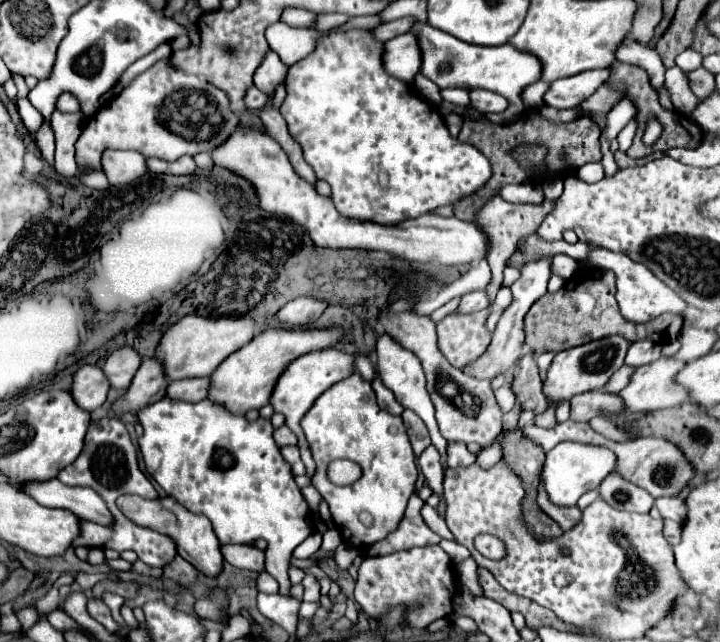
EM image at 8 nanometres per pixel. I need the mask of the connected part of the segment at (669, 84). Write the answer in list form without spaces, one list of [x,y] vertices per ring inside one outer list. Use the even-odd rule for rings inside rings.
[[[680,67],[668,69],[668,71],[666,71],[666,89],[668,89],[670,97],[672,97],[674,111],[678,111],[680,115],[690,117],[700,99],[692,93],[692,89],[690,89],[690,85],[688,85],[688,75],[686,75],[686,71],[682,71]]]

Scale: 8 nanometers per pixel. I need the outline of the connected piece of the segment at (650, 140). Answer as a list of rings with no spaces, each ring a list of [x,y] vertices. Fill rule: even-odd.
[[[650,115],[648,121],[646,121],[646,129],[644,129],[642,141],[644,141],[646,145],[654,145],[654,143],[660,139],[660,135],[662,135],[662,123],[660,123],[654,115]]]

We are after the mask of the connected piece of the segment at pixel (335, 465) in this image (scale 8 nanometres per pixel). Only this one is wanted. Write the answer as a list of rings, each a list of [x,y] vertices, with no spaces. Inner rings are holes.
[[[335,460],[328,466],[327,475],[336,485],[350,485],[361,477],[362,471],[359,465],[352,461],[343,463]]]

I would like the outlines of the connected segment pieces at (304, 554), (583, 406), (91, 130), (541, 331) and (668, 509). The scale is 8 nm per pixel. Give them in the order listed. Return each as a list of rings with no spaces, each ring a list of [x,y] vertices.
[[[315,531],[309,535],[296,549],[294,550],[293,556],[297,559],[308,559],[316,551],[318,551],[322,544],[322,536],[319,532]]]
[[[588,391],[582,395],[574,395],[570,399],[572,421],[590,421],[600,415],[600,409],[610,413],[624,413],[622,403],[618,403],[618,395],[606,395],[602,391]]]
[[[172,55],[136,75],[132,83],[112,99],[112,103],[100,107],[88,119],[76,141],[76,179],[82,177],[82,171],[100,171],[102,153],[106,149],[132,149],[144,157],[176,161],[182,155],[212,153],[234,133],[240,119],[230,109],[226,93],[198,75],[174,67],[170,61]]]
[[[596,269],[594,273],[582,271],[574,275],[568,283],[572,285],[560,289],[554,295],[546,293],[544,297],[540,297],[526,313],[524,317],[524,329],[526,329],[524,349],[526,351],[538,353],[538,355],[544,351],[558,353],[562,349],[588,343],[590,339],[602,339],[606,335],[622,335],[630,339],[632,343],[640,339],[652,339],[658,345],[666,345],[678,339],[678,333],[682,329],[682,317],[680,317],[680,325],[672,325],[676,315],[670,315],[670,313],[658,315],[648,323],[632,323],[620,315],[620,309],[614,297],[616,277],[612,271],[606,271],[606,269]]]
[[[660,497],[660,499],[656,499],[656,507],[660,509],[664,519],[672,519],[676,523],[686,521],[688,507],[686,507],[686,501],[680,497]]]

